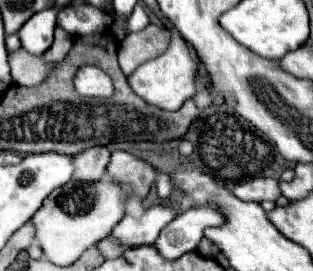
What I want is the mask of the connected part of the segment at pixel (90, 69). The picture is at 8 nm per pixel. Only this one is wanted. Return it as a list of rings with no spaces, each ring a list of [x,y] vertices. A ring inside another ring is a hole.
[[[83,66],[83,70],[79,70],[79,82],[75,82],[75,86],[77,86],[77,92],[83,94],[83,96],[109,98],[113,94],[111,78],[95,66]],[[81,74],[85,74],[85,76],[81,76]]]

